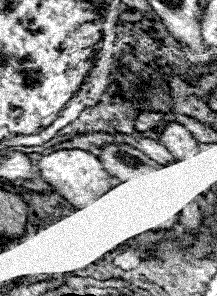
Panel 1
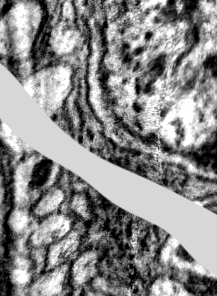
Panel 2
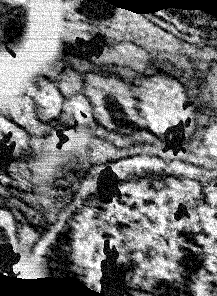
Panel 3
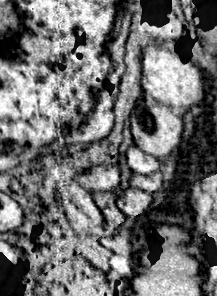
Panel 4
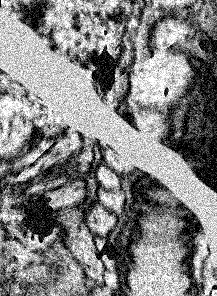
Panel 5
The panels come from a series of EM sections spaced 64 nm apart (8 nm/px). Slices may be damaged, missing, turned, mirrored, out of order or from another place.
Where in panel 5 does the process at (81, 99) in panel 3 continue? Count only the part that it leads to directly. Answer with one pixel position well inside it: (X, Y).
(105, 175)

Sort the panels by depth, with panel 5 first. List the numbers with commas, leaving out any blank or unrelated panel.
5, 4, 3, 2, 1

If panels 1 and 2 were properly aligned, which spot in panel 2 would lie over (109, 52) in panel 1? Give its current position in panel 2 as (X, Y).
(150, 155)

